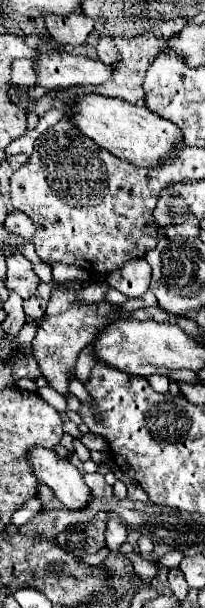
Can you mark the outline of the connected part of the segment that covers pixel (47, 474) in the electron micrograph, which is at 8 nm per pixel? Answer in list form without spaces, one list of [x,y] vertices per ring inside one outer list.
[[[35,447],[29,451],[29,461],[39,483],[49,485],[69,511],[83,511],[93,499],[83,475],[69,461],[57,459],[53,449]]]

